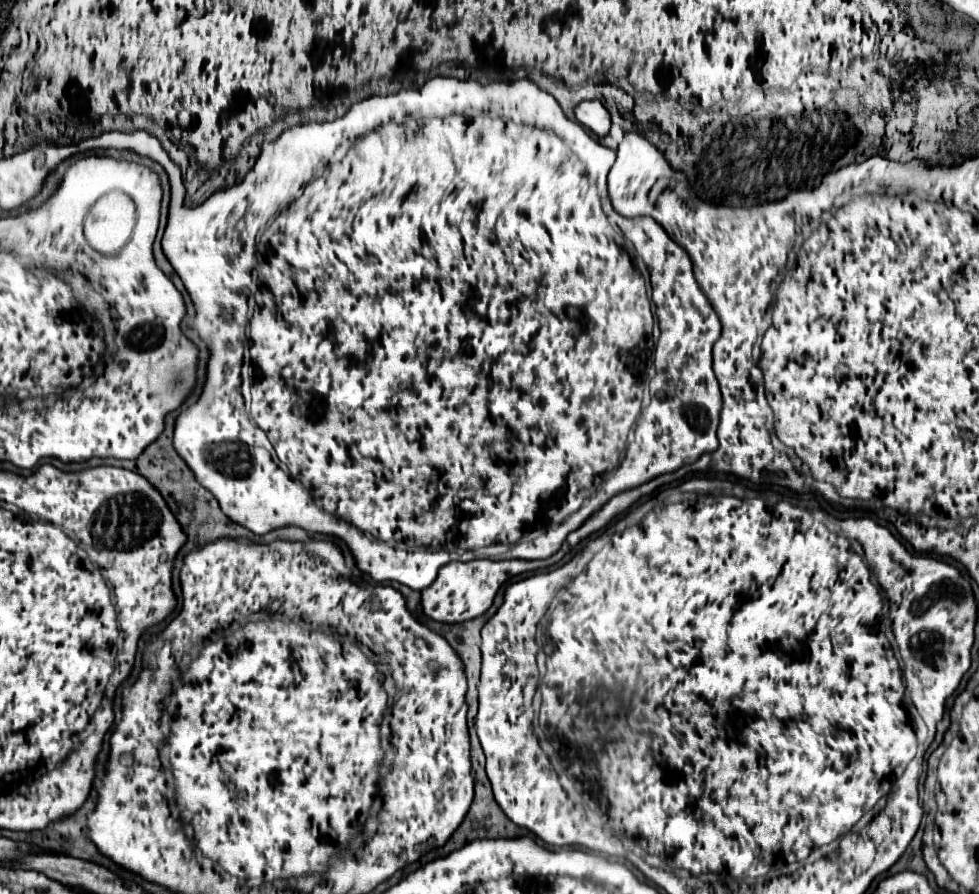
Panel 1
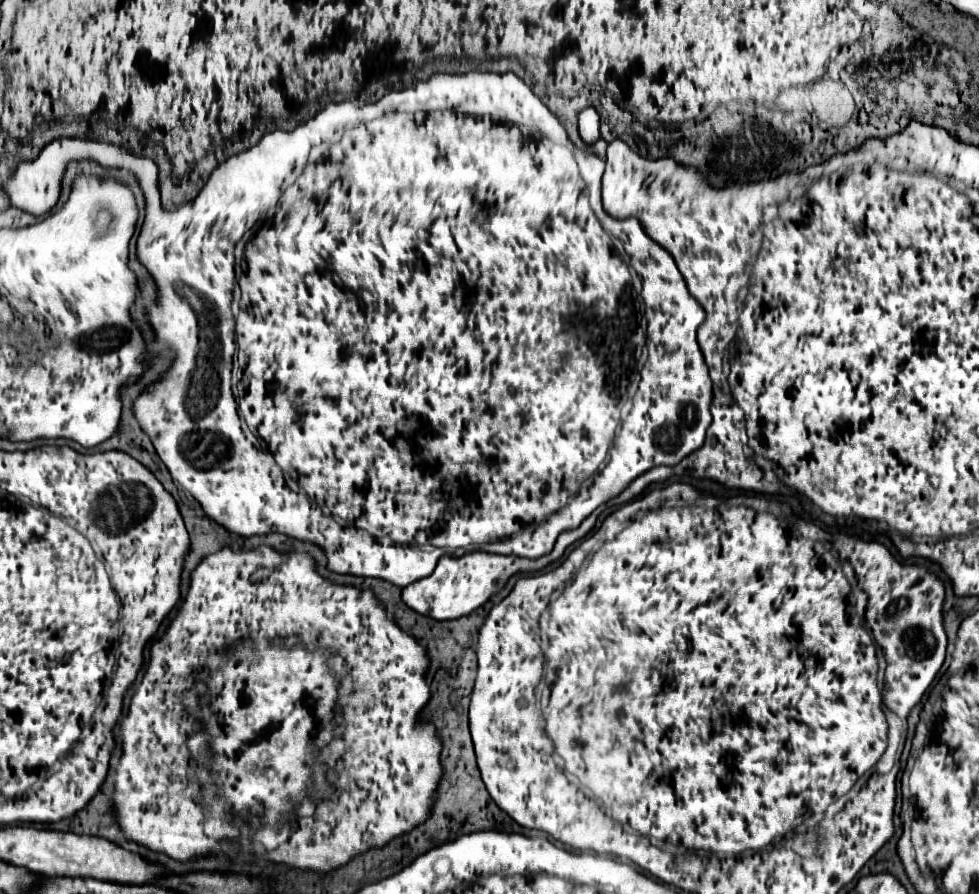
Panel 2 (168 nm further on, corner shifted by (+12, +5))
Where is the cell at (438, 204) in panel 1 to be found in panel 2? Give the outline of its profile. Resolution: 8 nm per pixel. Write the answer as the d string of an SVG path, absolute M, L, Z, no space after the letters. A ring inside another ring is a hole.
M470 72L470 74L436 74L436 76L432 76L432 78L430 78L430 80L428 80L428 82L420 82L420 84L418 84L418 86L416 86L416 88L409 88L409 89L405 89L405 90L401 90L401 91L395 91L395 90L392 90L392 92L387 92L387 93L386 93L386 94L385 94L385 95L384 95L384 96L383 96L383 97L382 97L382 98L381 98L381 99L380 99L380 100L378 100L378 101L377 101L377 102L375 102L375 103L373 103L373 104L371 104L371 103L369 103L369 104L365 104L365 105L362 105L362 106L360 106L360 107L357 107L357 108L356 108L356 107L355 107L355 105L353 105L353 104L350 104L350 102L342 102L342 104L330 104L330 106L326 106L326 108L324 108L324 110L322 110L322 112L318 112L318 114L316 114L316 116L314 116L314 118L312 118L312 120L308 120L308 122L306 122L306 124L300 124L300 126L298 126L298 128L296 128L296 130L292 130L292 132L282 132L282 130L276 130L276 132L270 132L270 134L266 134L266 136L264 136L264 138L262 138L262 140L260 140L260 142L258 142L258 144L256 144L256 146L252 146L252 148L250 148L250 150L246 150L246 152L240 152L240 154L236 154L236 156L232 156L232 158L228 158L228 160L226 160L226 162L224 162L224 164L220 164L220 166L218 166L218 168L216 168L216 170L214 170L214 172L212 172L212 176L210 176L210 180L208 180L208 184L206 184L206 186L204 186L204 188L202 188L202 190L200 190L200 194L198 194L198 196L196 196L196 200L194 200L194 202L192 202L192 204L184 204L184 206L180 206L180 208L178 208L178 210L174 210L174 212L168 212L168 210L164 210L164 208L162 208L162 204L160 204L160 194L158 194L158 190L156 190L156 182L154 182L154 174L148 174L148 170L156 170L156 164L154 164L154 162L152 162L152 160L150 160L150 158L140 158L140 156L134 156L134 154L132 154L132 152L130 152L130 150L126 150L126 148L114 148L114 146L110 146L110 144L102 144L102 142L94 142L94 140L78 140L78 138L60 138L60 140L54 140L54 142L50 142L50 144L48 144L48 146L46 146L46 148L44 148L44 150L42 150L42 152L40 152L40 156L38 156L38 158L36 158L36 160L32 160L32 162L20 162L20 164L18 164L18 170L16 170L16 172L14 172L14 176L12 176L12 178L10 178L10 180L8 180L8 182L6 182L6 184L4 184L4 192L6 192L6 194L8 194L8 198L10 198L10 202L12 202L12 206L16 206L16 208L20 208L20 210L24 210L24 212L28 212L28 214L32 214L32 216L42 216L42 214L46 214L46 212L50 212L50 210L52 210L52 208L54 208L54 206L56 206L56 204L58 204L58 198L60 198L60 190L62 190L62 176L64 176L64 172L66 172L66 166L68 166L68 164L70 164L70 162L80 162L80 160L94 160L94 162L98 162L98 164L100 164L100 166L104 166L104 168L120 168L120 170L128 170L128 172L132 172L132 174L134 174L134 176L136 176L136 178L138 178L138 182L140 182L140 188L142 188L142 192L144 192L144 200L146 200L146 218L144 218L144 226L142 226L142 230L140 230L140 236L138 236L138 244L136 244L136 254L138 254L138 260L140 260L140 262L142 262L142 266L144 266L144 268L146 268L146 270L148 270L148 272L150 272L150 274L152 274L152 278L154 278L154 282L156 282L156 288L158 288L158 312L146 312L146 318L148 318L148 322L150 322L150 326L152 326L152 328L154 328L154 340L156 340L156 342L160 342L160 344L168 344L168 346L170 346L170 348L172 348L172 350L174 350L174 354L176 354L176 356L174 356L174 362L172 362L172 366L170 366L170 370L168 370L168 372L166 372L166 374L164 374L164 376L162 376L162 378L160 378L160 380L156 380L156 382L152 382L152 384L150 384L150 386L146 386L146 390L144 390L144 392L142 392L142 394L140 394L140 396L138 396L138 398L136 398L136 400L134 400L134 404L132 404L132 410L134 410L134 416L136 416L136 420L138 420L138 424L140 424L140 428L142 428L142 430L144 430L144 432L146 432L146 434L148 434L148 436L150 436L150 440L152 440L152 444L154 444L154 448L156 448L156 452L158 452L158 456L160 456L160 460L162 460L162 462L164 462L164 464L166 464L166 468L168 468L168 472L170 472L170 474L172 474L172 478L174 478L174 480L176 480L176 482L178 482L178 484L180 484L180 486L182 486L182 488L184 488L184 490L188 490L188 492L190 492L190 494L192 494L192 496L194 496L194 498L196 498L196 500L198 500L198 502L200 502L200 506L202 506L202 508L204 508L204 512L206 512L206 516L208 516L208 518L212 518L212 520L214 520L214 522L218 522L218 524L220 524L220 526L224 526L224 528L226 528L226 530L228 530L228 532L232 532L232 534L238 534L238 536L254 536L254 534L270 534L270 532L280 532L280 534L284 534L284 536L288 536L288 538L294 538L294 540L300 540L300 542L312 542L312 544L316 544L316 546L320 546L320 548L322 548L322 550L324 550L324 554L326 554L326 558L328 558L328 570L332 570L332 572L338 572L338 574L352 574L352 576L362 576L362 578L382 578L382 580L386 580L386 582L390 582L390 584L394 584L394 586L400 586L400 588L404 588L404 586L408 586L408 584L412 584L412 582L416 582L416 580L420 580L420 578L426 578L426 548L424 548L424 546L426 546L426 544L430 544L430 546L432 546L432 548L466 548L466 546L470 546L470 544L492 544L492 546L488 546L488 552L494 552L494 554L506 554L506 556L518 556L518 558L540 558L540 556L546 556L546 554L548 554L548 552L552 552L552 548L554 548L554 544L556 544L556 538L558 538L558 536L560 536L560 534L562 534L562 532L566 532L566 530L574 530L574 528L578 528L578 526L580 526L580 522L582 522L582 520L584 520L584 518L586 518L586 516L590 516L590 514L592 514L592 512L594 512L594 510L596 510L596 508L598 508L598 506L600 506L600 504L604 504L604 502L606 502L606 500L610 500L610 498L614 498L614 496L618 496L618 494L620 494L620 492L622 492L622 490L624 490L624 488L626 488L626 486L628 486L628 484L630 484L630 482L632 482L632 480L634 480L634 478L638 478L638 476L640 476L640 474L642 474L642 472L648 472L648 470L650 470L650 468L654 468L654 466L676 466L676 464L678 464L678 462L680 462L680 460L682 460L682 458L686 458L686 456L688 456L688 454L692 454L692 452L694 452L694 450L698 450L698 448L700 448L700 446L702 446L702 444L704 444L704 438L706 438L706 430L708 430L708 426L710 426L710 422L712 422L712 416L710 416L710 400L712 400L712 382L710 382L710 376L708 376L708 366L706 366L706 362L704 362L704 356L702 356L702 352L700 352L700 346L698 346L698 342L696 342L696 330L698 330L698 326L700 326L700 324L702 324L702 322L704 322L704 318L706 318L706 312L704 312L704 310L702 310L702 306L700 306L700 304L698 304L698 302L696 302L696 300L694 300L694 298L692 298L692 296L690 296L690 292L688 292L688 288L686 288L686 282L684 282L684 278L682 278L682 274L680 274L680 270L678 270L678 268L676 268L676 262L674 262L674 258L672 258L672 256L670 256L670 254L668 254L668 252L666 252L666 250L664 250L664 248L662 248L662 246L658 246L658 244L656 244L656 242L654 242L654 240L650 240L650 238L648 238L648 236L646 236L646 234L644 234L644 230L642 230L642 226L640 226L640 224L638 224L638 220L634 220L634 218L628 218L628 220L616 220L616 218L612 218L612 216L608 216L608 214L607 214L607 213L606 213L606 212L605 212L605 210L604 210L604 208L603 208L603 205L602 205L602 198L600 198L600 178L602 178L602 175L603 175L603 173L604 173L604 170L605 170L605 161L604 161L604 160L600 160L600 158L599 158L599 157L598 157L598 156L596 156L596 155L595 155L595 154L593 154L593 153L590 153L590 152L587 152L587 151L586 151L586 160L584 160L584 158L576 158L576 156L574 156L574 148L578 148L578 147L577 147L577 146L575 146L575 145L574 145L574 144L573 144L573 142L572 142L572 141L571 141L571 140L570 140L570 138L569 138L569 136L568 136L568 134L567 134L567 132L566 132L566 126L564 126L564 124L562 124L562 122L560 122L560 121L559 121L559 120L558 120L558 119L557 119L557 118L556 118L556 117L554 117L554 115L553 115L553 114L552 114L552 113L551 113L551 112L550 112L550 111L549 111L549 110L548 110L548 114L546 114L546 116L544 116L544 118L542 118L542 120L534 120L534 124L522 124L522 120L506 120L506 118L502 118L502 116L504 116L504 112L502 112L502 110L500 110L500 108L498 108L498 106L496 106L496 102L494 102L494 94L496 94L496 92L502 92L502 74L490 74L490 72L484 72L484 74L480 74L480 72ZM430 108L454 108L454 110L456 110L456 112L454 112L454 110L430 110ZM366 120L368 120L368 122L366 122ZM500 120L504 120L504 122L500 122ZM362 122L364 122L364 124L362 124ZM561 124L562 124L562 125L561 125ZM352 126L358 126L358 128L352 128ZM348 128L350 128L350 132L346 132L346 130L348 130ZM344 132L346 132L346 134L344 134ZM342 134L344 134L344 136L342 136ZM340 138L342 138L342 140L340 140ZM334 140L338 140L338 142L334 142ZM308 156L310 156L310 160L308 160ZM306 160L308 160L308 162L306 162ZM304 166L306 166L306 168L304 168ZM302 168L304 168L304 170L302 170ZM298 172L302 172L302 174L300 174L300 176L298 176ZM580 174L582 174L582 176L580 176ZM296 178L298 178L298 180L296 180ZM582 178L584 178L584 180L586 180L586 182L584 182L584 180L582 180ZM292 182L294 182L294 184L292 184ZM586 184L588 184L588 188L586 188ZM288 186L290 186L290 188L288 188ZM284 190L286 190L286 192L284 192ZM588 190L598 190L598 192L590 192L590 204L588 204ZM278 196L280 196L280 198L278 198ZM276 202L278 202L278 204L276 204ZM268 206L274 206L274 208L268 208ZM590 206L592 206L592 208L590 208ZM266 208L268 208L268 212L266 212ZM592 210L594 210L594 212L592 212ZM264 212L266 212L266 216L262 216L262 214L264 214ZM594 214L595 214L595 215L596 215L596 216L598 216L598 218L596 218L596 216L594 216ZM260 216L262 216L262 220L258 220L258 218L260 218ZM256 220L258 220L258 224L256 224ZM598 220L599 220L599 221L600 221L600 222L598 222ZM600 224L602 224L602 226L600 226ZM252 226L254 226L254 228L252 228ZM250 228L252 228L252 230L250 230ZM602 228L604 228L604 230L606 230L606 232L604 232L604 230L602 230ZM246 230L250 230L250 238L248 238L248 242L246 242L246 248L244 248L244 256L246 256L246 272L244 272L244 274L242 274L242 276L240 276L240 280L238 280L238 284L240 284L240 288L242 288L242 300L240 300L240 314L238 314L238 318L236 318L236 328L234 328L234 316L232 316L232 310L230 310L230 304L232 304L232 288L234 288L234 248L236 248L236 244L238 244L238 240L240 240L240 238L242 238L242 236L244 236L244 232L246 232ZM622 244L623 244L623 245L622 245ZM637 275L638 275L638 277L637 277ZM640 298L644 298L644 302L643 302L643 299L640 299ZM637 299L640 299L640 300L642 300L642 301L641 301L641 302L634 302L634 301L635 301L635 300L637 300ZM636 303L637 303L637 304L636 304ZM644 304L645 304L645 305L644 305ZM635 305L636 305L636 306L640 306L640 308L639 308L639 310L636 310L636 306L635 306ZM640 310L641 310L641 312L640 312ZM638 312L640 312L640 314L641 314L641 315L643 315L643 313L644 313L644 312L645 312L645 314L644 314L644 316L645 316L645 318L646 318L646 319L647 319L647 329L646 329L646 332L647 332L647 334L646 334L646 335L647 335L647 340L644 340L644 334L642 334L642 332L644 332L644 330L642 330L642 326L640 326L640 314L638 314ZM628 326L630 326L630 328L628 328ZM234 332L236 332L236 344L238 344L238 364L240 364L240 370L242 370L242 378L240 378L240 382L238 382L238 388L240 388L240 392L238 392L238 398L236 398L236 400L234 400L234 394L232 394L232 388L230 388L230 386L232 386L232 384L230 384L230 372L232 372L232 360L230 360L230 356L234 356L234 350L236 350L236 344L234 344ZM634 340L636 340L636 348L634 348L634 344L632 344L632 342L634 342ZM644 344L646 344L646 347L647 347L647 349L648 349L648 359L647 359L647 360L646 360L646 363L645 363L645 364L644 364L644 368L642 368L642 380L640 380L640 384L638 384L638 390L637 390L637 392L636 392L636 395L635 395L635 396L634 396L634 399L633 399L633 400L631 400L631 401L632 401L632 404L633 404L633 406L632 406L632 408L622 408L622 406L620 406L620 403L621 403L621 404L623 404L623 402L621 402L621 397L620 397L620 394L622 394L622 392L626 392L626 386L628 386L628 376L626 376L626 372L628 372L628 366L636 366L636 362L640 362L640 356L642 356L642 348L644 348ZM260 390L262 390L262 396L260 396ZM252 400L254 400L254 402L252 402ZM236 402L238 402L238 404L236 404ZM238 408L240 408L240 411L239 411L239 412L240 412L240 416L241 416L241 418L242 418L242 420L244 420L244 424L248 424L248 428L250 428L250 430L252 430L252 434L254 434L254 436L256 436L256 440L258 440L258 444L260 444L260 448L256 448L256 444L254 444L254 440L252 440L252 438L246 438L246 434L244 434L244 430L242 430L242 424L240 424L240 416L238 416ZM610 422L612 422L612 426L610 426ZM614 422L616 422L616 424L614 424ZM613 443L614 443L614 446L612 446L612 445L613 445ZM611 448L612 448L612 450L610 450L610 449L611 449ZM609 460L610 460L610 462L609 462ZM607 463L608 463L608 464L607 464ZM605 466L606 466L606 468L605 468ZM603 468L604 468L604 470L603 470ZM600 471L602 471L602 472L600 472ZM284 472L288 472L288 474L292 474L292 480L296 480L296 482L298 482L298 484L300 484L300 490L302 490L302 492L294 492L294 490L290 490L290 488L288 488L288 484L286 484L286 480L284 480ZM599 472L600 472L600 474L597 474L597 473L599 473ZM594 474L596 474L596 478L595 478L595 475L594 475ZM590 477L592 477L592 478L593 478L593 480L594 480L594 482L592 482L592 486L590 486L590 488L582 488L582 482L584 482L584 480L586 480L586 478L590 478ZM580 488L582 488L582 489L581 489L581 490L580 490ZM572 498L574 498L574 500L572 500ZM568 504L570 504L570 506L568 506ZM284 506L286 506L286 508L284 508ZM564 508L566 508L566 514L560 514L560 510L564 510ZM290 510L292 510L292 512L290 512ZM336 516L338 516L338 518L342 518L342 520L334 520L334 518L336 518ZM360 530L366 530L366 532L370 532L370 536L360 536ZM494 542L498 542L498 544L494 544Z

